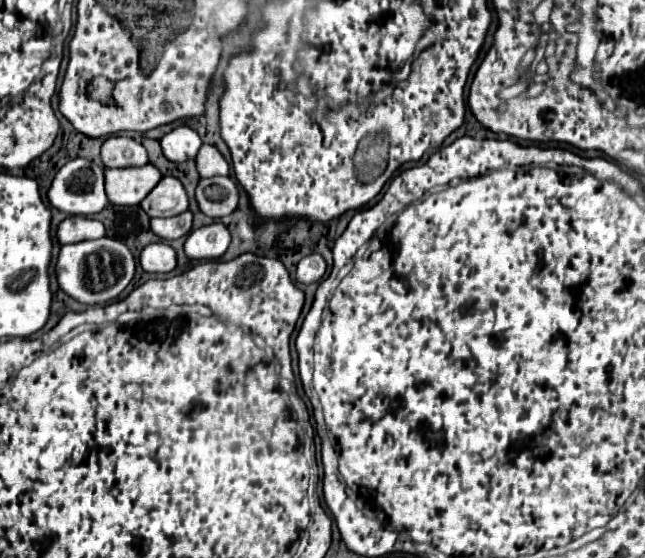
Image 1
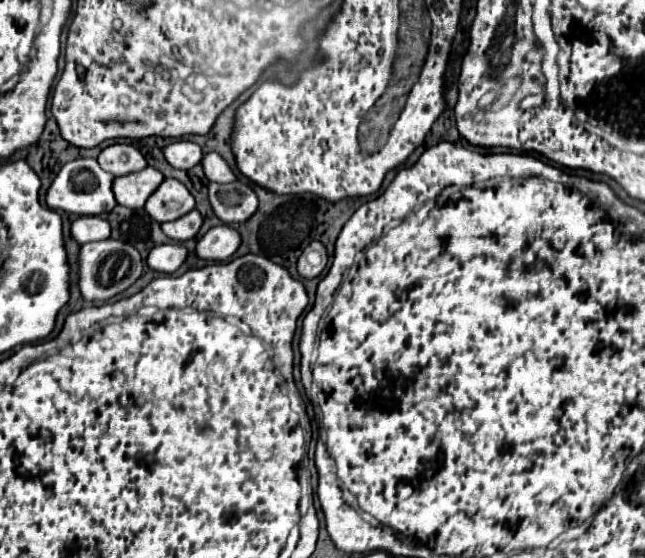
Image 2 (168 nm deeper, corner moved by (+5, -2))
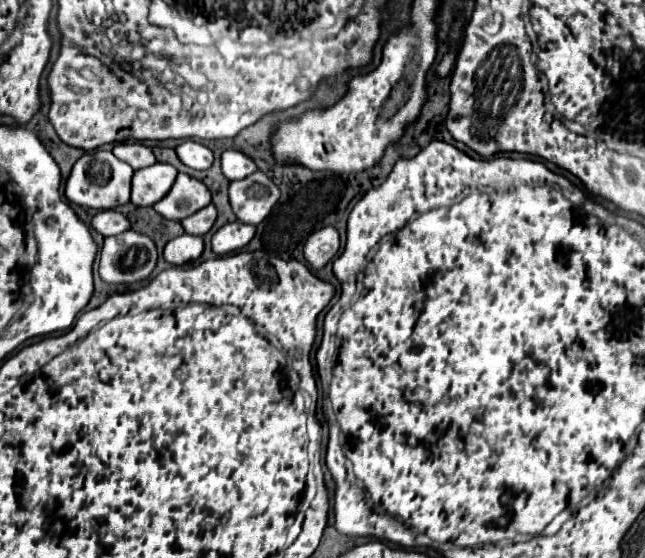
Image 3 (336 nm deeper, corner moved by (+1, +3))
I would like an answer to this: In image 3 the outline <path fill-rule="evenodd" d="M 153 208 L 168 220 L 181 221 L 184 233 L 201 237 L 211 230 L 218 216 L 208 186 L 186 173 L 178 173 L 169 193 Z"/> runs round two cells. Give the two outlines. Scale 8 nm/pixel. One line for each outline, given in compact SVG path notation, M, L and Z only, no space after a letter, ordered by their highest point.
M178 173L173 187L153 208L164 218L182 221L212 204L212 194L202 180L186 173Z
M208 204L202 210L195 212L191 216L187 216L181 221L184 233L195 236L204 236L211 230L211 226L215 224L218 216L217 207L214 204Z

